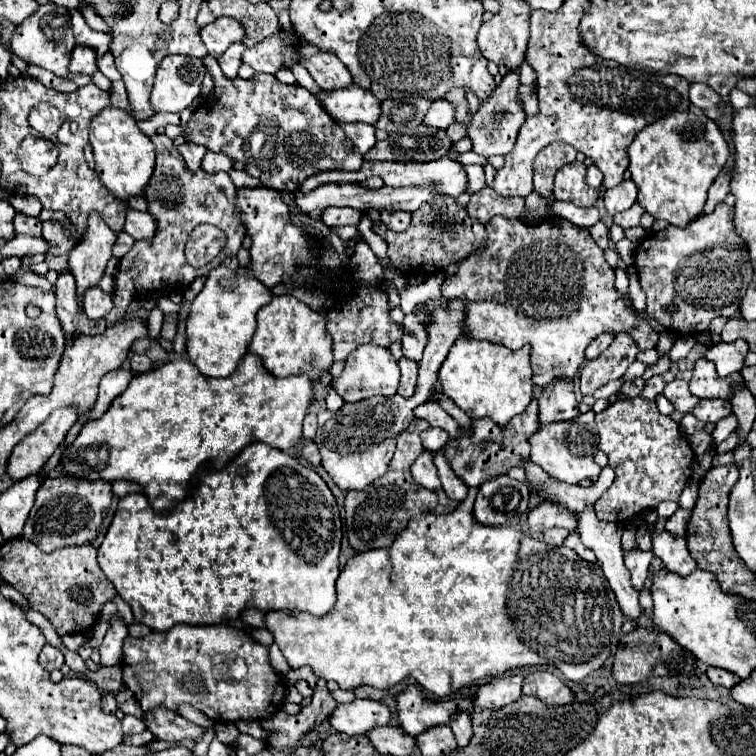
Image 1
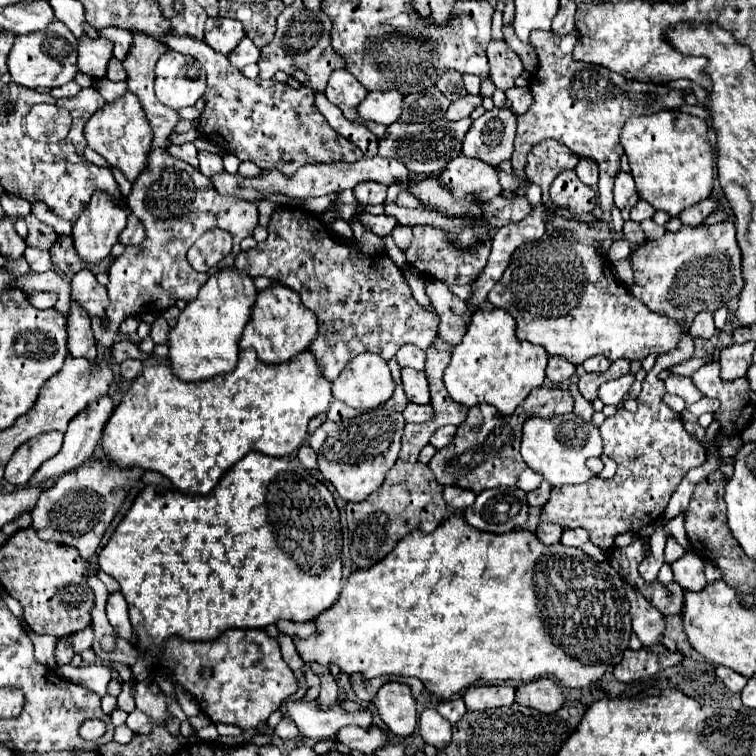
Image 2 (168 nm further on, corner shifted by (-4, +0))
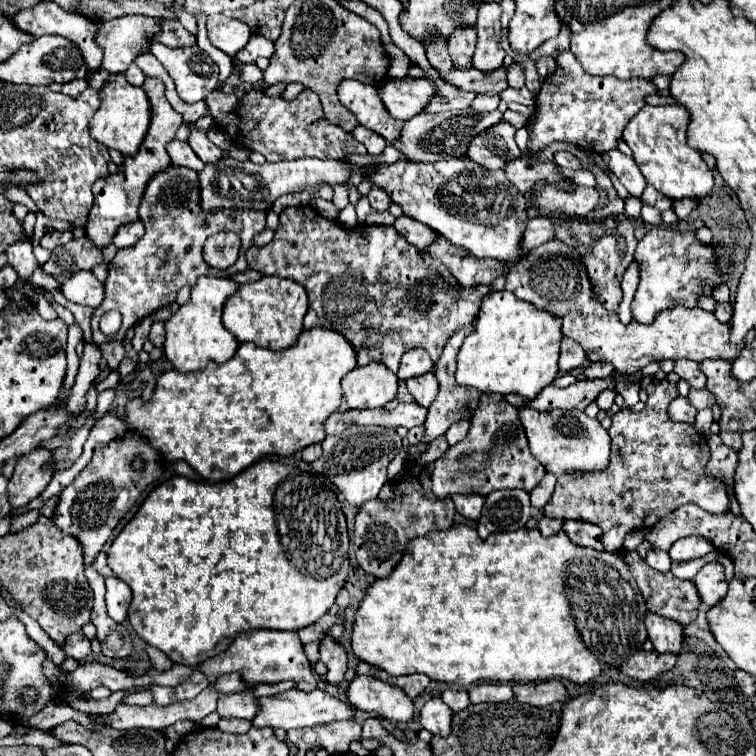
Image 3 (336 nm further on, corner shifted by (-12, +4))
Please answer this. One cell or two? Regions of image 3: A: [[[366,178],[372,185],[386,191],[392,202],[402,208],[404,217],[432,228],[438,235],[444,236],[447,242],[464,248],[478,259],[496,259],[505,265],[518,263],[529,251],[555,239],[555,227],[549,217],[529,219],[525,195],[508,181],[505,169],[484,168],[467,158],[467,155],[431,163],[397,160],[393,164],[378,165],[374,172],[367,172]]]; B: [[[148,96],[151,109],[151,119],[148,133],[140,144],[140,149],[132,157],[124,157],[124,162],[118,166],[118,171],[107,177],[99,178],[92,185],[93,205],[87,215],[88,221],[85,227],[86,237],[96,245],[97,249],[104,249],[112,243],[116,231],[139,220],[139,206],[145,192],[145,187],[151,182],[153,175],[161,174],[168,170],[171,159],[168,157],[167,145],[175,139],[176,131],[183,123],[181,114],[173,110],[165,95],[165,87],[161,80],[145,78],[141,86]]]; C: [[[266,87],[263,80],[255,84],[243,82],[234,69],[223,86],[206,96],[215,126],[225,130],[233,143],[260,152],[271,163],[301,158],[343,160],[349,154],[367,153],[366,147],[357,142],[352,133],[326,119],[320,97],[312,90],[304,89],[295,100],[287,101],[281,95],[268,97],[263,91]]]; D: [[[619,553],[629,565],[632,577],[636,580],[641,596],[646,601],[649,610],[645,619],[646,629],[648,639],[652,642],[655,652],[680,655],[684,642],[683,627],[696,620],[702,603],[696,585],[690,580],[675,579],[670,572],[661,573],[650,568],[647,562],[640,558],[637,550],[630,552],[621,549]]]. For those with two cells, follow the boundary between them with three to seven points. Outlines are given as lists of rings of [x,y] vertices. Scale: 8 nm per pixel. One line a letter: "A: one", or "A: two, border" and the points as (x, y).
A: two, border (529, 219), (520, 239), (520, 245), (528, 251)
B: one
C: one
D: two, border (649, 613), (652, 612), (674, 619), (682, 627)

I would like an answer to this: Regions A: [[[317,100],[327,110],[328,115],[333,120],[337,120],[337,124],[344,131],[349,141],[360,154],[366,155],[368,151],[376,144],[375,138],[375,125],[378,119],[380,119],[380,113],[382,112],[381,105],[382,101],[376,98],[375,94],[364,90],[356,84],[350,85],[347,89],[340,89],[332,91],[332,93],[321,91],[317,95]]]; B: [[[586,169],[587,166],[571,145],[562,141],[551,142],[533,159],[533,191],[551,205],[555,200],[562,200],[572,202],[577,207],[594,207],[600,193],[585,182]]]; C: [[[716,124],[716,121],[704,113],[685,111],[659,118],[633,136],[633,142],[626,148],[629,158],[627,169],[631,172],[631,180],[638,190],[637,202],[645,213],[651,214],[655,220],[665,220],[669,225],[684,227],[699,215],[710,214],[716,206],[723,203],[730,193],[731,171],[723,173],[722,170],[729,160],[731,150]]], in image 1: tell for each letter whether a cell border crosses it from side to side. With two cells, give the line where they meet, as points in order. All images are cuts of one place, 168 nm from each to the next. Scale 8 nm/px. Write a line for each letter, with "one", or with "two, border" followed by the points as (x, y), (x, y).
A: two, border (337, 122), (363, 122), (374, 125)
B: two, border (578, 158), (564, 165), (555, 174), (552, 183), (552, 195), (555, 199)
C: two, border (722, 172), (713, 180), (707, 190), (706, 199), (699, 211), (700, 214)

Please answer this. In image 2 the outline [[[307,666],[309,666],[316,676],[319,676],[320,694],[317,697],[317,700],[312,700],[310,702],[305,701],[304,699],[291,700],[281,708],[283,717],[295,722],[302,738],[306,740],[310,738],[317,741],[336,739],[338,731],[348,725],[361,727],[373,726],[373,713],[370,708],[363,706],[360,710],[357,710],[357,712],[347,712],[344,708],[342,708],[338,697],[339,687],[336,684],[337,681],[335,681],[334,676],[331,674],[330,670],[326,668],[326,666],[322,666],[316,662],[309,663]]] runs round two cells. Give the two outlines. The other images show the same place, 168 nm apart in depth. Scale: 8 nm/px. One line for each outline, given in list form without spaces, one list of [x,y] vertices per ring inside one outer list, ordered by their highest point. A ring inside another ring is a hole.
[[[316,662],[309,663],[307,666],[309,666],[316,676],[319,676],[320,694],[316,700],[317,705],[322,709],[331,709],[333,706],[339,705],[339,687],[330,670],[326,666],[322,666]]]
[[[291,700],[282,706],[283,717],[295,722],[302,738],[323,741],[336,739],[338,731],[348,725],[373,726],[373,713],[363,706],[360,710],[347,712],[339,704],[331,709],[322,709],[317,701]]]

